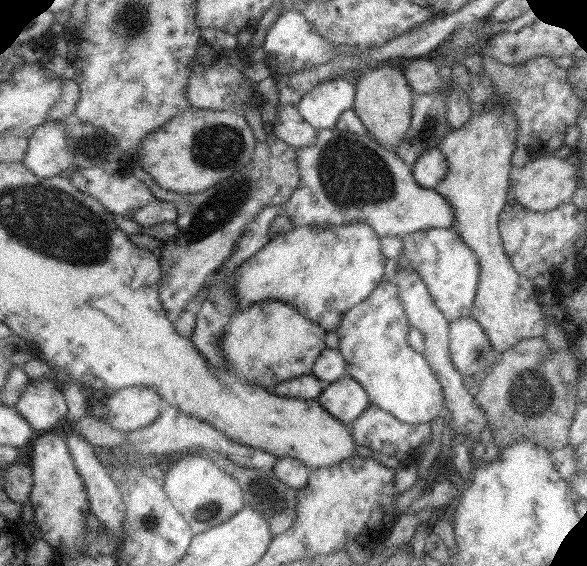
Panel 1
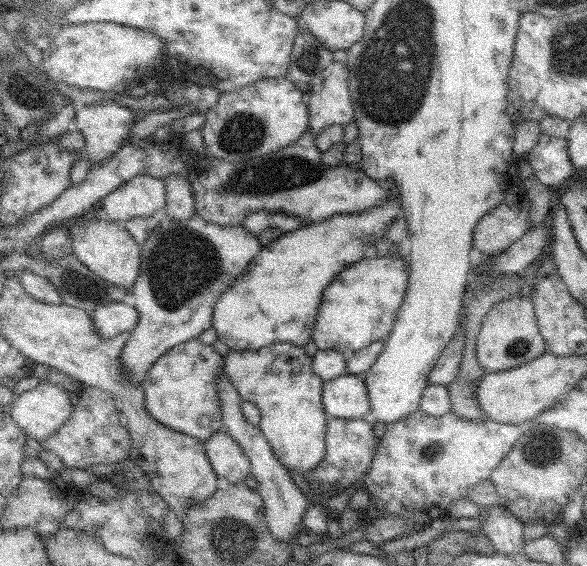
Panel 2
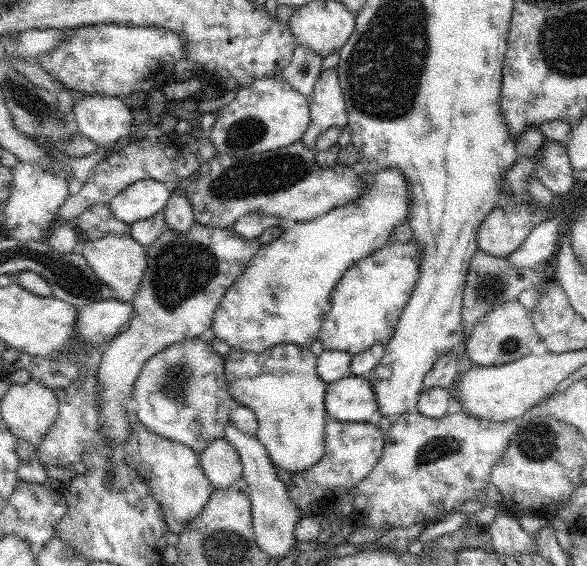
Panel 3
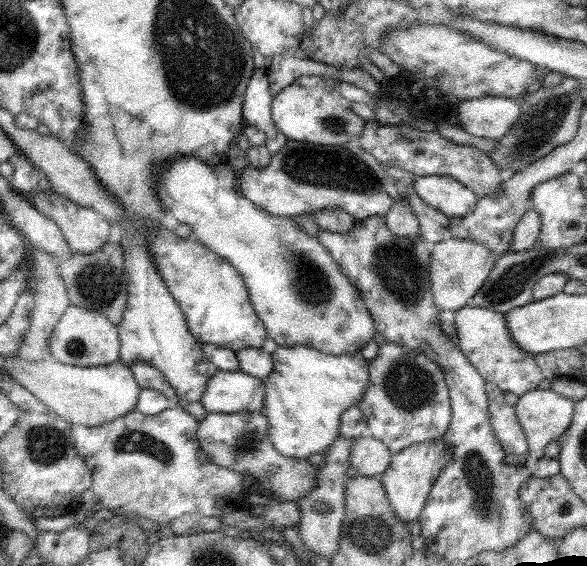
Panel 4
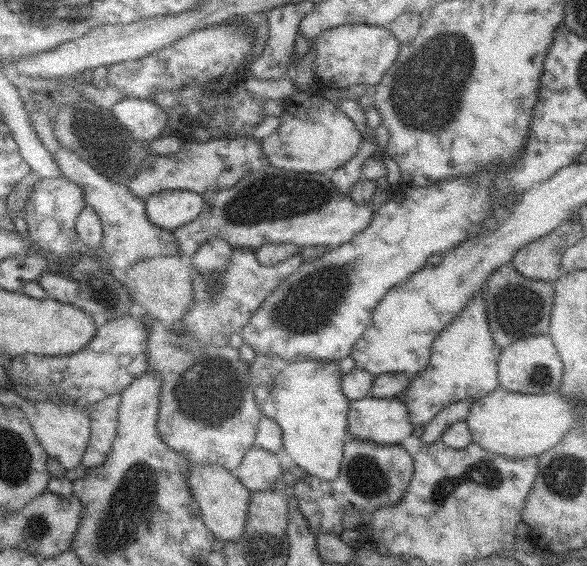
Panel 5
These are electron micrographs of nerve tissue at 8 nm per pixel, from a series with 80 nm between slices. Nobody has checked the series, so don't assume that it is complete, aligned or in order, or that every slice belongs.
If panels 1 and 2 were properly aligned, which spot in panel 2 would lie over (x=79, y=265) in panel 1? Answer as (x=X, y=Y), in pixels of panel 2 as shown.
(x=415, y=110)

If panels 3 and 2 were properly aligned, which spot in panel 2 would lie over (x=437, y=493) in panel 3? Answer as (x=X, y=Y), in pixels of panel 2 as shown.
(x=438, y=495)

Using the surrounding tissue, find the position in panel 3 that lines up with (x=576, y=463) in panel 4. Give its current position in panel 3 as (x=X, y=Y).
(x=2, y=470)

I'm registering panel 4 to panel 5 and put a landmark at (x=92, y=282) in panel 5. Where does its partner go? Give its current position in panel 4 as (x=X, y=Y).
(x=520, y=276)

